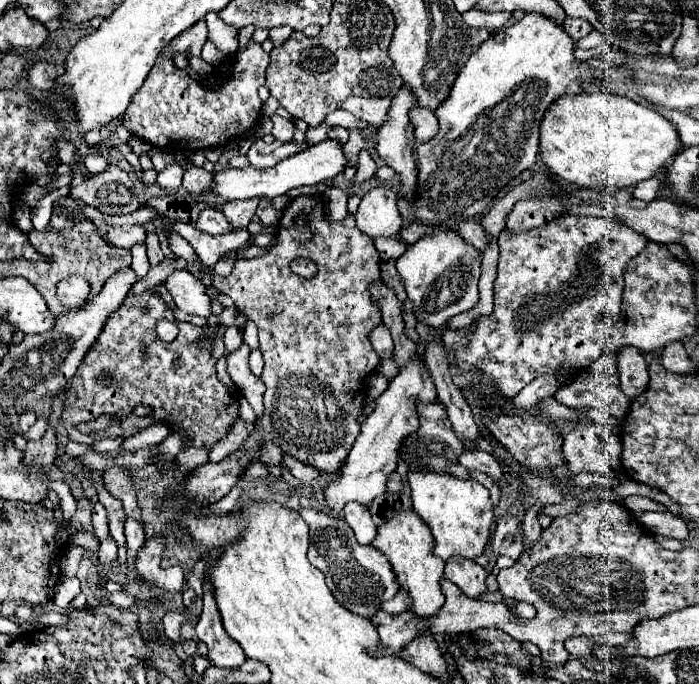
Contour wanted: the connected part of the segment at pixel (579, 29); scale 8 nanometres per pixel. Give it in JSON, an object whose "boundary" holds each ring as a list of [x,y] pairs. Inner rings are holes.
{"boundary":[[[565,17],[563,21],[563,27],[565,31],[573,37],[573,41],[579,41],[581,37],[585,37],[593,27],[589,25],[589,22],[583,18],[571,18]]]}

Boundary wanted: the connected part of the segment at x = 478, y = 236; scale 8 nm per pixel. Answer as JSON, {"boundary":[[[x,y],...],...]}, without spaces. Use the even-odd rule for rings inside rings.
{"boundary":[[[475,219],[457,221],[457,231],[459,231],[459,235],[463,235],[463,241],[469,243],[469,245],[477,245],[479,249],[483,249],[483,245],[487,245],[485,229]]]}

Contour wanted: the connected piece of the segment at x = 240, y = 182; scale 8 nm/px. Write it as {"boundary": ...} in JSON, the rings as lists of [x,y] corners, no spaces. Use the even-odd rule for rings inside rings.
{"boundary":[[[327,139],[323,143],[317,143],[305,151],[299,151],[287,159],[283,159],[281,163],[277,163],[271,169],[257,169],[257,167],[245,167],[245,169],[223,169],[219,173],[215,173],[213,177],[213,187],[211,193],[221,195],[227,201],[233,199],[251,199],[251,197],[279,197],[285,195],[289,189],[295,187],[303,187],[303,185],[317,185],[321,181],[331,181],[333,177],[337,177],[339,173],[343,173],[343,169],[349,165],[345,153],[343,153],[343,145],[339,141]]]}

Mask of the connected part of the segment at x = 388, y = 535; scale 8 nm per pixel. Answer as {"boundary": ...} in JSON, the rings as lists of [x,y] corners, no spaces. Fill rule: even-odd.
{"boundary":[[[403,511],[403,515],[395,515],[391,523],[385,523],[377,529],[375,543],[371,543],[379,553],[387,557],[393,567],[399,589],[409,593],[411,607],[409,611],[419,617],[433,617],[445,603],[445,597],[439,587],[439,579],[443,575],[443,559],[435,559],[431,555],[431,531],[419,523],[419,517],[413,511]]]}

